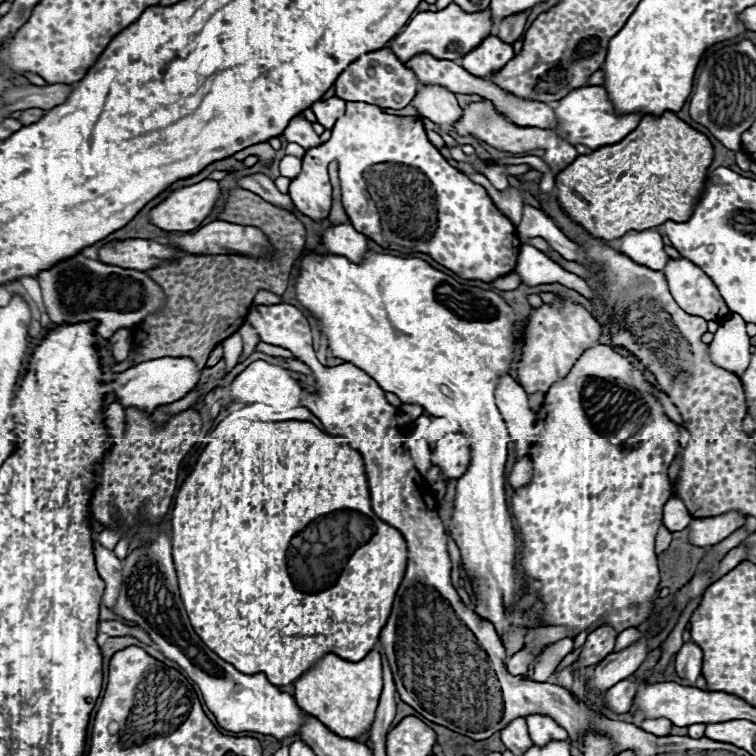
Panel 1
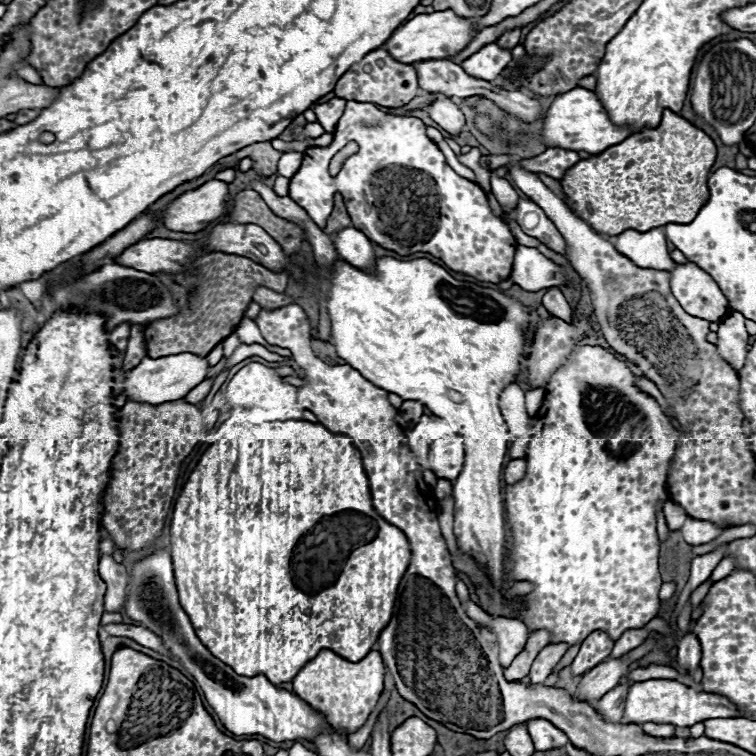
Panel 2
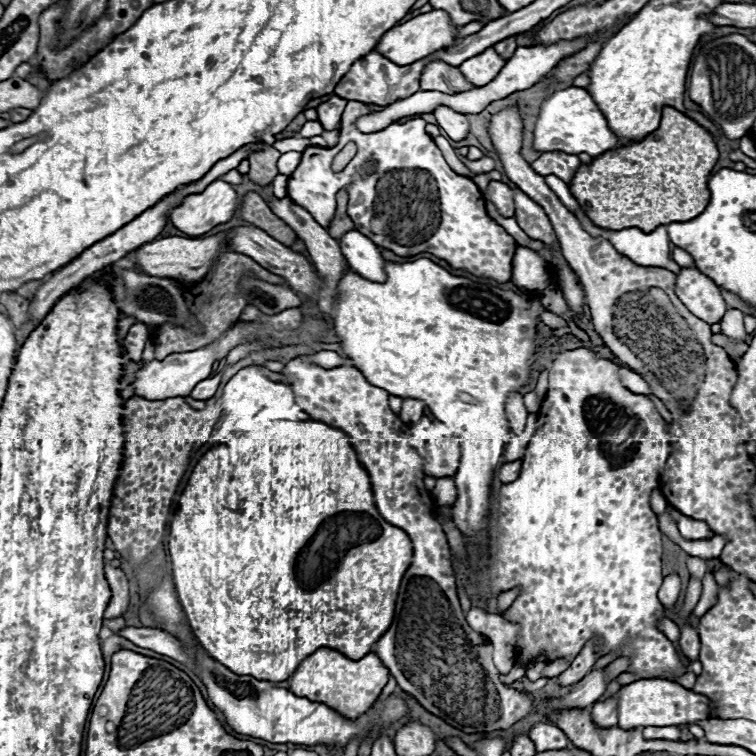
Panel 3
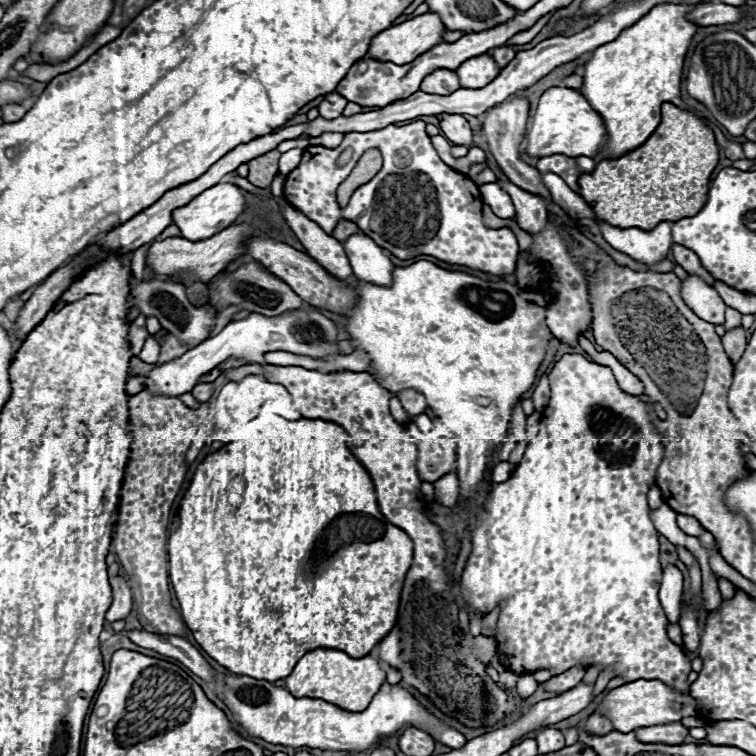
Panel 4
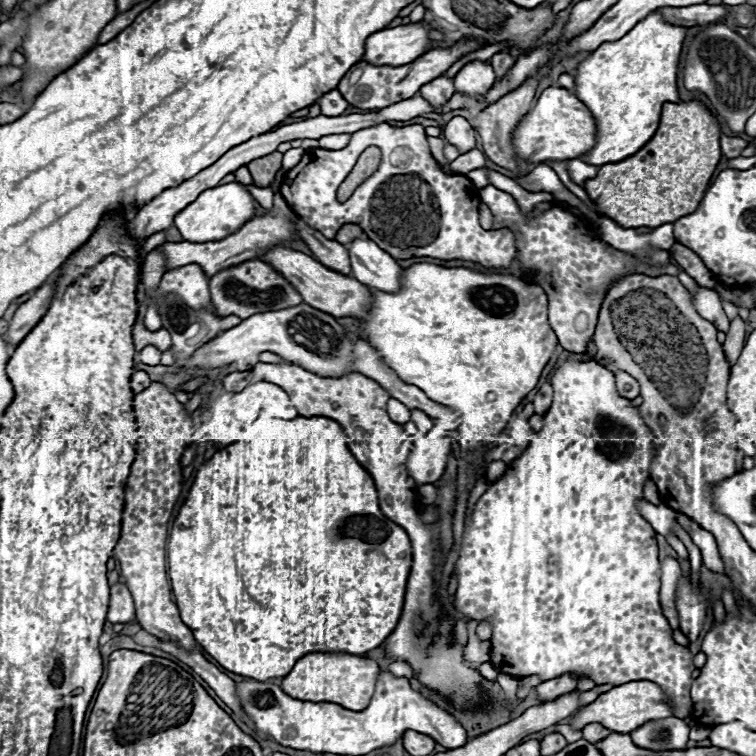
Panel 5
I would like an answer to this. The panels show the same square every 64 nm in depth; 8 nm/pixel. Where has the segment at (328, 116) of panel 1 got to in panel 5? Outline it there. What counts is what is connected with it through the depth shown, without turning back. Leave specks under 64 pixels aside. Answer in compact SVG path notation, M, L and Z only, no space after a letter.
M330 90L320 98L320 108L324 116L340 116L348 108L348 102L342 98L338 90Z

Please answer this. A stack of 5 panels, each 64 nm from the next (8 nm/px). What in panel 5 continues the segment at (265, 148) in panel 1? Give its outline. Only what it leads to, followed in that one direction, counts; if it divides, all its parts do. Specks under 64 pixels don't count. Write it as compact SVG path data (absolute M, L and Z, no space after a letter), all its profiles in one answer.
M272 152L264 158L258 158L256 162L250 162L248 170L258 186L268 186L274 180L274 174L280 170L280 166L282 166L282 154Z

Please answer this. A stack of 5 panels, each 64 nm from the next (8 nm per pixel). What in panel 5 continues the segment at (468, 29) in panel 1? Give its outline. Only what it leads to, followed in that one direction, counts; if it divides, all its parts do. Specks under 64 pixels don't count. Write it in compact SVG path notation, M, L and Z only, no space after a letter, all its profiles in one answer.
M422 20L374 32L364 42L362 60L372 66L404 66L424 54L424 48L432 44L432 40L428 40L430 28L432 26Z

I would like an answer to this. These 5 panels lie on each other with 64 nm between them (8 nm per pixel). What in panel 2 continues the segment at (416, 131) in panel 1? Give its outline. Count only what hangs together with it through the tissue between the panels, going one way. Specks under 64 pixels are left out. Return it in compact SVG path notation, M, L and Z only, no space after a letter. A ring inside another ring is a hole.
M350 100L346 104L346 110L336 126L334 142L326 148L310 146L304 152L302 166L298 172L290 178L290 198L302 206L308 216L320 226L326 226L328 216L334 208L334 194L340 192L346 200L348 214L352 218L352 226L360 232L364 232L372 242L376 242L382 248L394 250L400 256L416 254L416 252L430 252L432 256L440 258L450 270L464 272L468 276L474 276L476 280L484 282L504 282L510 278L512 260L516 252L516 238L510 234L508 226L498 220L486 200L484 190L458 176L444 160L444 154L440 148L426 136L426 124L420 118L414 116L388 116L380 112L374 104L368 102L354 102ZM348 142L358 142L360 150L350 156L338 176L330 176L328 164L332 156L344 148Z

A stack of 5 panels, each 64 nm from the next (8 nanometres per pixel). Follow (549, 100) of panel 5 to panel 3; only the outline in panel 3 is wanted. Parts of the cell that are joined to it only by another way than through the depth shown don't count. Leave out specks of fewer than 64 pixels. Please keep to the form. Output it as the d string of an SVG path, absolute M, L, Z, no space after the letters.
M564 88L552 92L542 104L534 126L534 150L538 152L566 152L566 154L590 154L592 158L604 154L616 146L616 136L608 128L604 114L584 88Z

